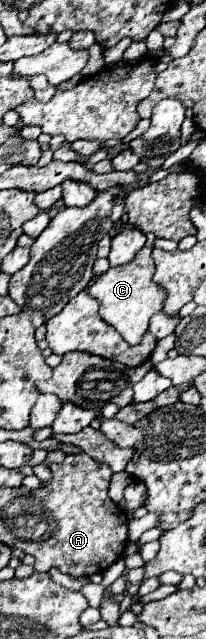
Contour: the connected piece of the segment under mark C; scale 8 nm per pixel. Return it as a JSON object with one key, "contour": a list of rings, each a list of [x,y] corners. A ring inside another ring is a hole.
{"contour":[[[142,248],[136,258],[128,266],[110,268],[104,272],[92,286],[86,288],[86,292],[100,302],[100,318],[108,322],[118,334],[132,346],[136,346],[142,336],[148,330],[150,318],[162,310],[162,302],[166,294],[158,284],[152,280],[154,276],[154,260],[152,260],[152,248]]]}

